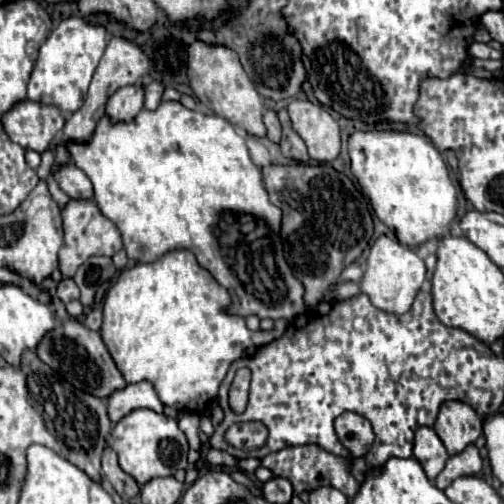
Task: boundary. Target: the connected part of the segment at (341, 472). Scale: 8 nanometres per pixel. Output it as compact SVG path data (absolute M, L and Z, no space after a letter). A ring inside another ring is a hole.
M301 445L301 447L287 447L283 451L277 453L269 453L263 461L263 467L271 469L277 477L285 477L291 481L295 493L301 491L313 491L319 489L323 485L329 485L343 491L347 497L353 497L359 491L359 483L353 479L353 475L349 473L349 459L341 459L335 457L331 453L327 453L325 449L317 447L317 445Z

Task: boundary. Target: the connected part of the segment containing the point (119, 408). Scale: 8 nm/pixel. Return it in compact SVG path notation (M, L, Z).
M149 381L127 385L125 389L117 389L117 393L111 393L107 397L107 411L113 423L117 423L121 417L131 413L133 409L141 409L141 407L151 409L155 413L163 413L163 403L159 401Z

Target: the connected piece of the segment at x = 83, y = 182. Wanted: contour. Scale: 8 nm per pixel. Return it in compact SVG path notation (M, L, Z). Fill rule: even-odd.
M63 163L53 173L59 187L71 197L71 199L89 199L93 195L93 185L89 177L77 169L73 163Z

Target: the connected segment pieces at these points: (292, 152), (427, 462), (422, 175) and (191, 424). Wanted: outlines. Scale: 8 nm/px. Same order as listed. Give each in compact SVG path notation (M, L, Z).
M279 109L277 111L279 115L279 121L283 125L283 139L281 139L281 151L285 157L289 159L295 159L299 163L309 163L309 153L307 153L307 147L303 143L303 139L293 131L291 127L291 121L289 121L289 115L287 115L287 109Z
M433 427L417 429L413 457L423 465L425 473L431 481L439 475L439 471L445 467L445 463L449 459L447 449L445 449L443 441L439 439L439 435L435 433Z
M355 131L347 141L351 171L357 177L362 192L370 199L375 215L395 231L399 243L417 247L433 237L443 237L449 233L449 223L457 213L457 191L451 183L447 163L435 145L423 135L411 135L407 131Z
M183 413L179 417L179 429L185 433L189 441L189 463L193 465L199 459L201 441L199 441L199 415L197 413Z

